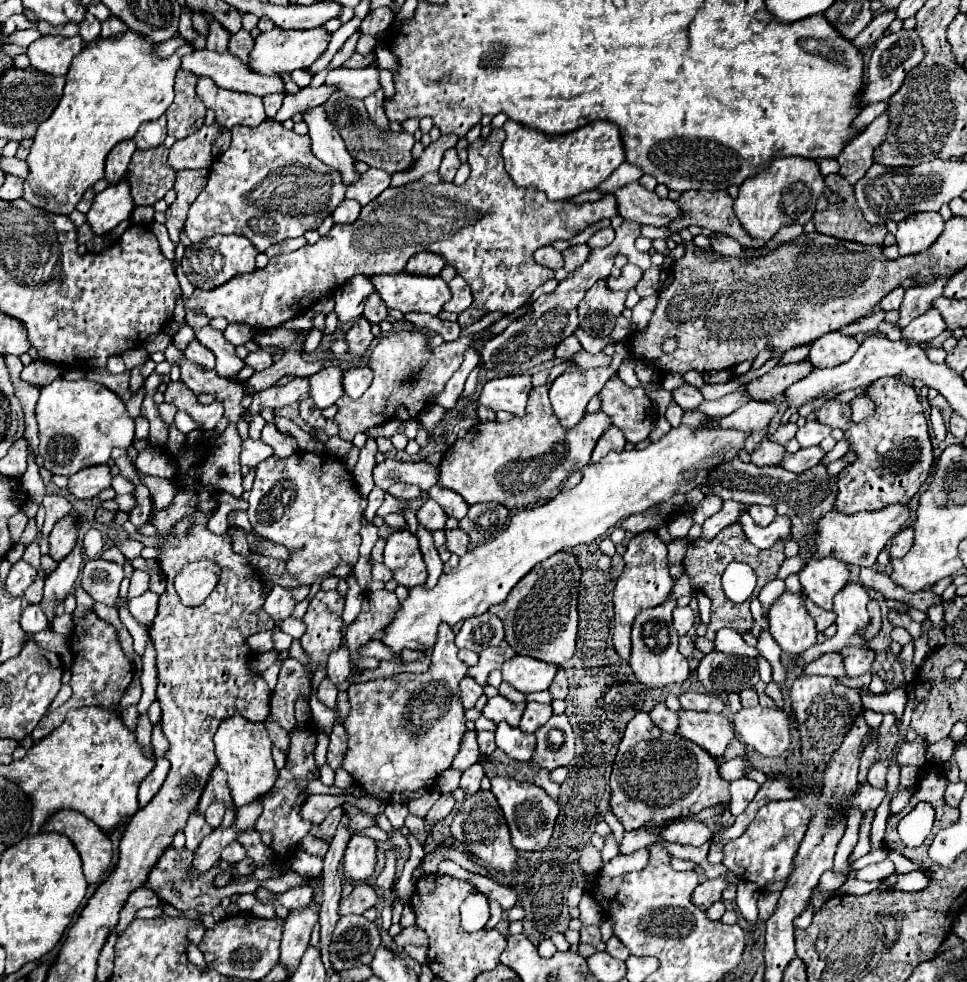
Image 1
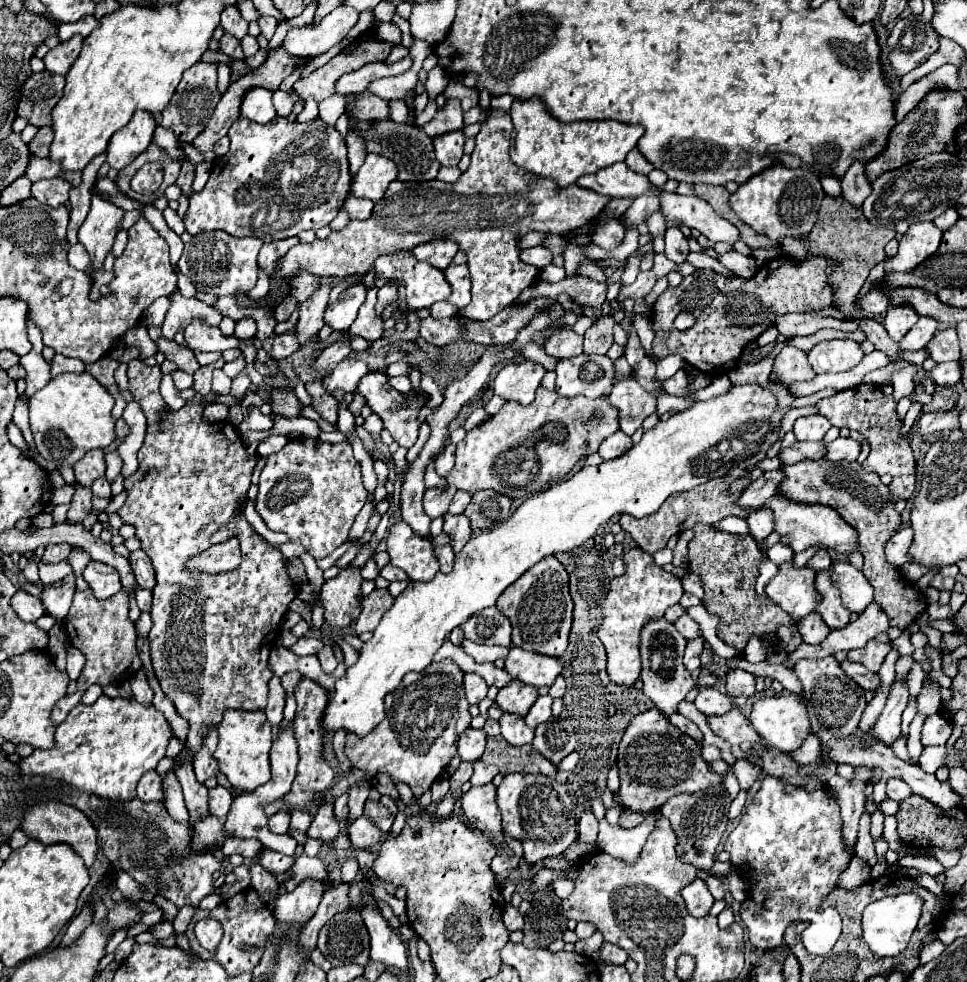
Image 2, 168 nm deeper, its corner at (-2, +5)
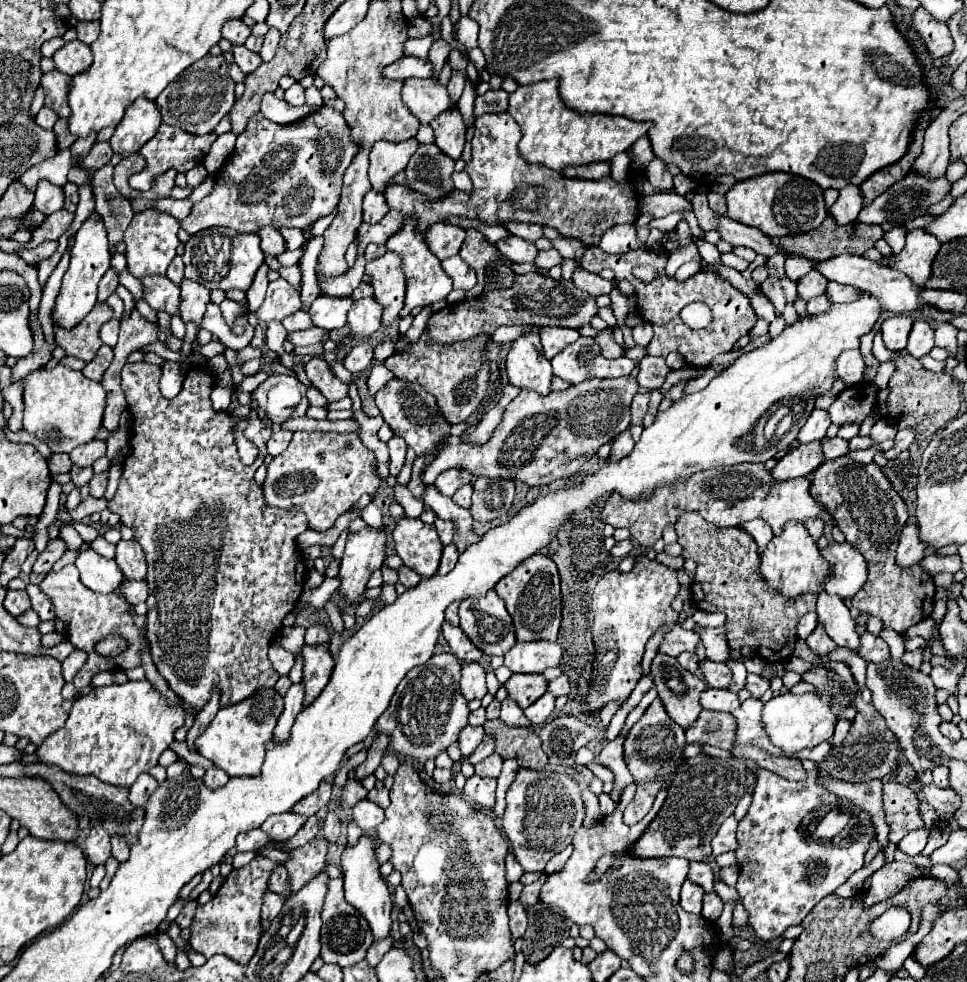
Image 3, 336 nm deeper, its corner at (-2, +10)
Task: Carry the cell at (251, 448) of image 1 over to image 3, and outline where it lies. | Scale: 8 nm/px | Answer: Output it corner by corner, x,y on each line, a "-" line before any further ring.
282,428
276,430
276,432
270,436
270,440
268,440
268,454
272,454
272,456
282,454
282,452
288,448
290,440
292,440
292,432
282,430

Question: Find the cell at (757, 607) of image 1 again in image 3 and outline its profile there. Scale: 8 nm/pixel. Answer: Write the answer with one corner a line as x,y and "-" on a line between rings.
752,520
752,522
744,522
742,524
742,528
756,540
756,544
758,544
758,550
764,550
766,546
768,546
768,542
772,540
772,530
770,530
770,526
766,526
766,522
762,522
762,520

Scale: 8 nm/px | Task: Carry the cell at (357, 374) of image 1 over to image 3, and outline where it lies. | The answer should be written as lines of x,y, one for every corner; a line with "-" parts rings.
398,378
390,380
384,386
384,390
376,392
376,406
380,408
382,418
394,430
394,434
404,438
406,444
418,456
434,456
438,452
438,446
442,446
450,436
450,422
442,418
436,398
418,384
408,384
406,380
398,380

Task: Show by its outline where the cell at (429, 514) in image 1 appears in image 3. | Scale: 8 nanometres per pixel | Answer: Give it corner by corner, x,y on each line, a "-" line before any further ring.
450,468
450,470
442,472
442,474
436,478
434,486
436,486
444,496
452,496
460,486
470,484
472,480
474,480
474,478
472,478
470,472
466,472
466,470
462,470
462,468

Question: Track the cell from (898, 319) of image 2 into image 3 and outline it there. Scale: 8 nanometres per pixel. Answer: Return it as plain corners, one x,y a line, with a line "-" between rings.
896,314
892,318
886,318
882,322
882,328
880,328
884,346
890,352
896,352
896,350
904,348
906,342
908,342
908,334
910,334
912,324
914,324
914,318
906,316
906,314

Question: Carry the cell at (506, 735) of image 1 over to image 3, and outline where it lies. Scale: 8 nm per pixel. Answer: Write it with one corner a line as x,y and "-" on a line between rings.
508,696
504,702
502,702
502,710
500,710
500,718
508,724
508,726
530,726
528,718
524,716
522,708

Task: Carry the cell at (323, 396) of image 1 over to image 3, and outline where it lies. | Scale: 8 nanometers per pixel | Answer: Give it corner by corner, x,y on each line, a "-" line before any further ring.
360,342
356,344
348,354
346,354
346,360
344,360
344,366
352,372
352,374
362,374
368,370
372,362
372,346
368,342

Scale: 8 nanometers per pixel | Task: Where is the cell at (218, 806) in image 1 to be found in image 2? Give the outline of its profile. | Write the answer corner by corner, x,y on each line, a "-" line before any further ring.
218,785
214,789
210,789
210,813
214,817
226,817
230,811
230,803
232,803
232,795
226,787

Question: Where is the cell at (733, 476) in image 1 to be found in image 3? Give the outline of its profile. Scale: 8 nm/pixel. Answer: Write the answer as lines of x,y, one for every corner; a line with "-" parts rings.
842,456
838,460
826,460
812,476
814,500
830,512
834,524
842,530
846,540
858,548
868,564
868,580
852,598
852,606
870,616
878,616
884,626
894,632
906,634
910,626
930,616
936,592
932,576
924,574
920,566
900,568
894,562
900,532
908,520
906,504
874,462
858,464
852,458

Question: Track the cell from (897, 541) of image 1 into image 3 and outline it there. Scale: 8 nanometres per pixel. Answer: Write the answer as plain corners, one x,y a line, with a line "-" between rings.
906,524
900,536
900,544
896,550
896,562
898,566
914,566
920,564
920,560
926,556
924,554
926,544
918,536
918,526
916,524

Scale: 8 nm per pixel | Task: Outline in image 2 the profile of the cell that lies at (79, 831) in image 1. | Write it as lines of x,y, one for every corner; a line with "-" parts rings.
60,801
38,803
38,805
30,807
30,811
26,811
22,829
26,831
26,835
30,839
38,839
44,845
68,843
84,859
86,867
92,867
92,863
96,861
96,853
98,853
98,831
92,825
92,821
80,809
76,809
76,807
70,807
70,805
60,803

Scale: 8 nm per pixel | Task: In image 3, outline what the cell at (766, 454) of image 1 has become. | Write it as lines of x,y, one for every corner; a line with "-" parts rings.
824,438
822,440
822,450
824,450
824,458
832,460
832,458
840,458
844,454
848,454
848,442
842,438

